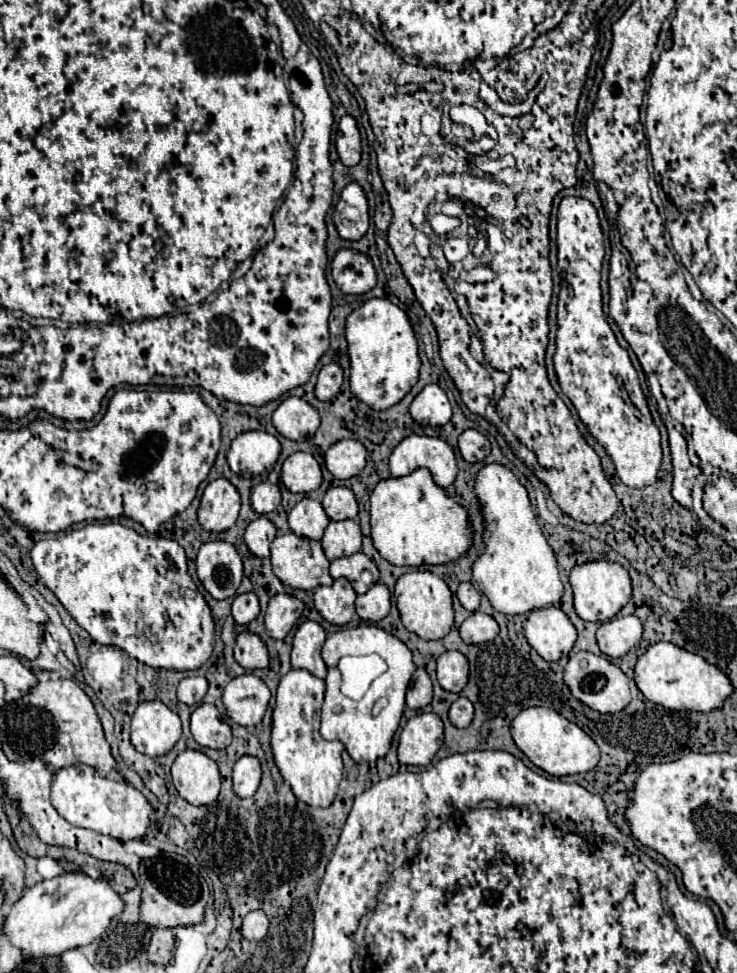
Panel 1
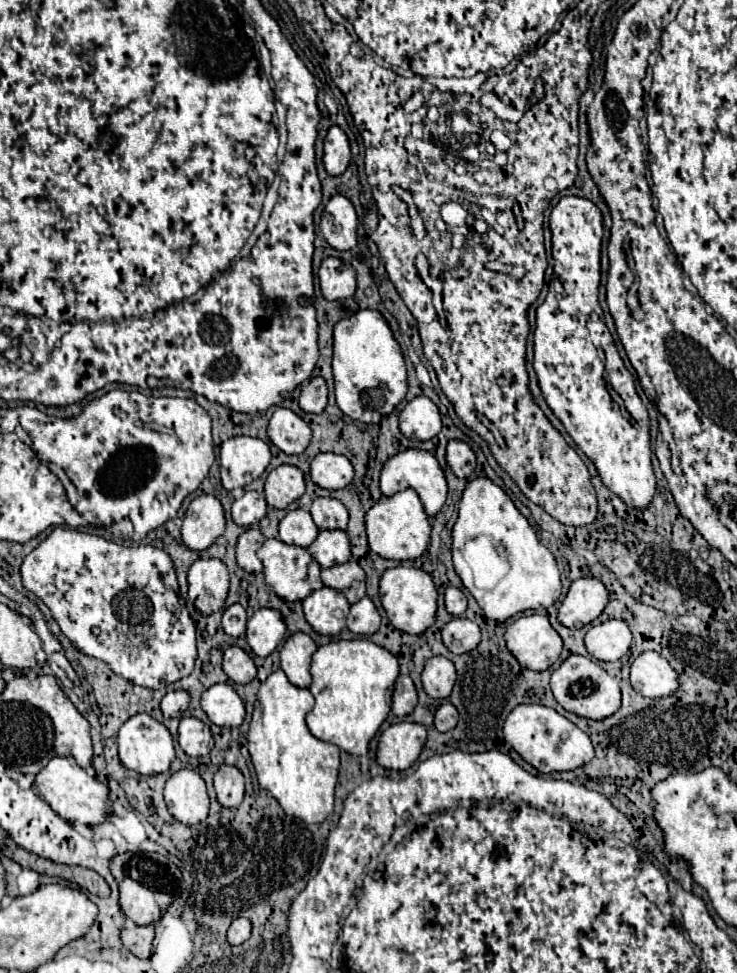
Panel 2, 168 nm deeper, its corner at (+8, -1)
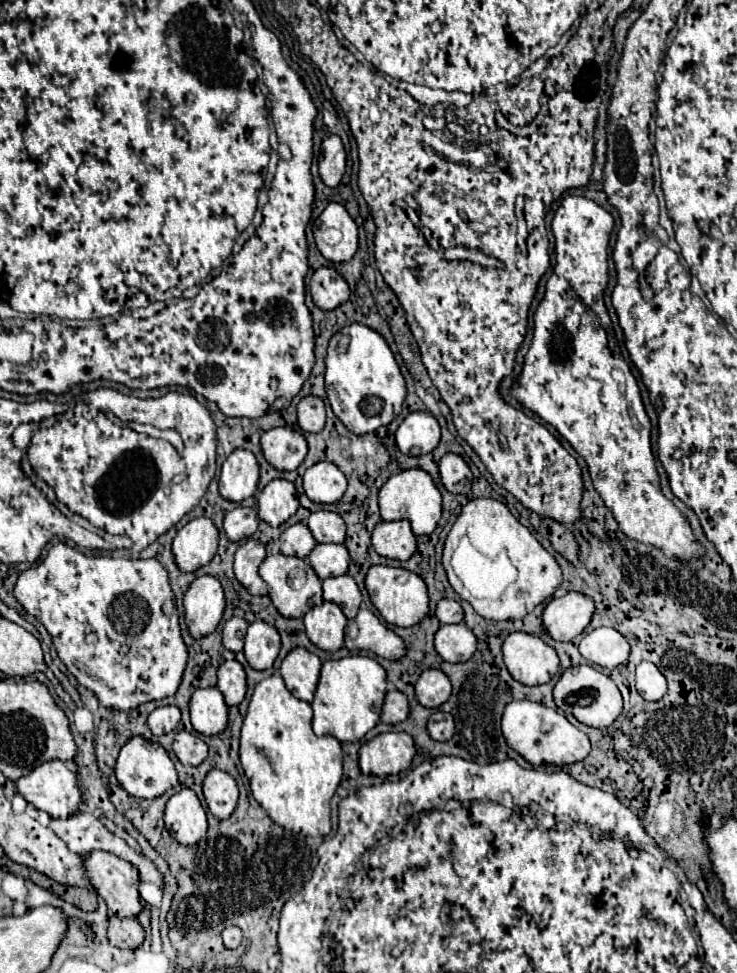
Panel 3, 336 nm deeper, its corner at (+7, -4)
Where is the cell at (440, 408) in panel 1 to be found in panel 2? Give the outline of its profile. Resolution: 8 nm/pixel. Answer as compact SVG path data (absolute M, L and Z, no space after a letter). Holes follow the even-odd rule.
M414 397L400 413L400 433L414 441L428 441L442 429L440 411L428 397Z

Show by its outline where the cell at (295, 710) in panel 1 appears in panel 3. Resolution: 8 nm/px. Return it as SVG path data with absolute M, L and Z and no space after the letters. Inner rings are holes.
M273 672L255 686L247 716L241 726L241 764L251 784L253 798L267 810L275 824L305 836L327 836L331 832L329 802L341 782L343 750L339 742L325 742L311 730L311 704L297 700L285 686L279 672Z

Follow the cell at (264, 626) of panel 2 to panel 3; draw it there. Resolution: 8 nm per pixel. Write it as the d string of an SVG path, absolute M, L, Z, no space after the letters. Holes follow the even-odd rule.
M257 620L249 624L247 636L245 636L245 658L255 670L265 670L271 668L277 654L281 650L281 638L275 626Z

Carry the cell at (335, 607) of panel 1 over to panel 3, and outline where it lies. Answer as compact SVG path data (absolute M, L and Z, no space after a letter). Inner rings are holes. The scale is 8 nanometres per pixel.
M335 602L313 606L305 616L305 630L309 640L321 650L339 650L343 646L343 628L347 618Z

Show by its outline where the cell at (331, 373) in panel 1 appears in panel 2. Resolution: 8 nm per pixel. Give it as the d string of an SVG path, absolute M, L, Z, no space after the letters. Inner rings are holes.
M322 377L310 379L302 387L298 403L300 403L300 409L304 413L322 413L326 409L326 403L328 403L328 389L326 389L324 379Z

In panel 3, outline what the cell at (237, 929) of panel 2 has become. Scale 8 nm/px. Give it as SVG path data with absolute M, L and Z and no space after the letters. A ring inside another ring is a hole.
M227 926L223 930L223 944L227 948L237 948L241 944L241 938L243 938L243 932L239 926Z

